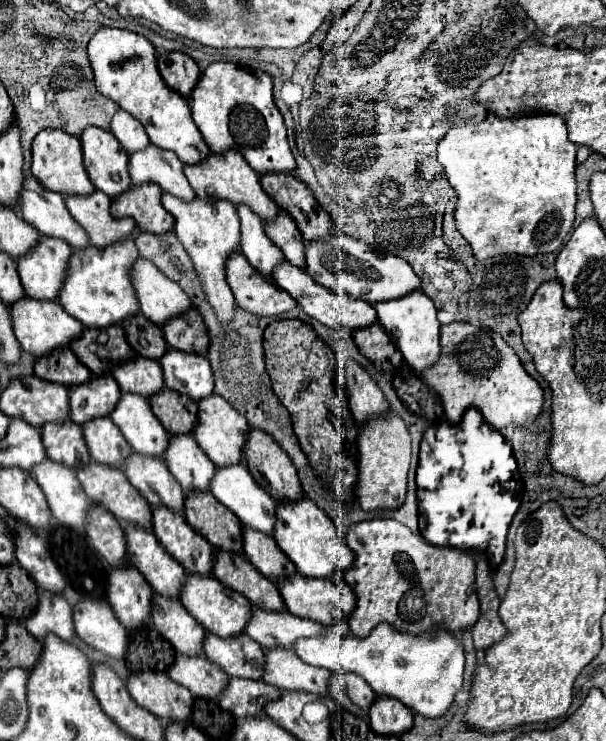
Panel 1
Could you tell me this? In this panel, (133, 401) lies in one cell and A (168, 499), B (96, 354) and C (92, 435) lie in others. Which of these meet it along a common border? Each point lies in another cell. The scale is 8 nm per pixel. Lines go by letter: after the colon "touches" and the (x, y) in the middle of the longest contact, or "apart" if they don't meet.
A: touches (146, 455)
B: apart
C: touches (121, 433)

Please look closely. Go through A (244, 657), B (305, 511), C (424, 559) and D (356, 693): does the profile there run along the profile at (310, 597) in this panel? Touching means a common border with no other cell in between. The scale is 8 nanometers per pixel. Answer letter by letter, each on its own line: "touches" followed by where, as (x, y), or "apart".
A: apart
B: touches (313, 577)
C: touches (355, 600)
D: apart

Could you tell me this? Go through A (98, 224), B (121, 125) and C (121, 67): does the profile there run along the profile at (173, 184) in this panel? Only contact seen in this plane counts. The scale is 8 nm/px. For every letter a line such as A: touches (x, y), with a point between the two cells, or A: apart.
A: apart
B: touches (140, 149)
C: touches (169, 149)

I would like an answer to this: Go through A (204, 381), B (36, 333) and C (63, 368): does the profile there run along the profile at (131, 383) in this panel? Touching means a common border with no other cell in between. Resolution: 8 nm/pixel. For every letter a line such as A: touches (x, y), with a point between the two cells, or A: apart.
A: touches (162, 372)
B: apart
C: apart

